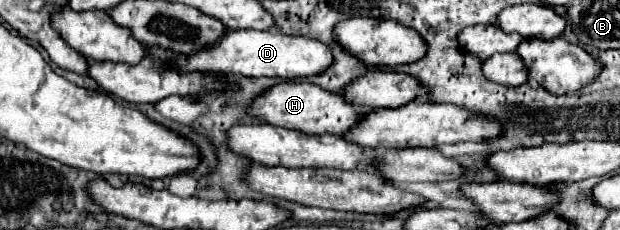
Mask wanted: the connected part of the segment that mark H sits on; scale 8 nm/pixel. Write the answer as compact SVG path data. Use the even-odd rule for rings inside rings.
M279 83L267 93L263 93L259 99L255 99L249 113L251 117L261 119L263 123L271 123L277 127L295 129L303 133L313 133L313 135L323 135L323 133L345 135L351 127L355 127L363 119L363 113L355 111L353 105L347 103L343 93L331 93L311 83Z

